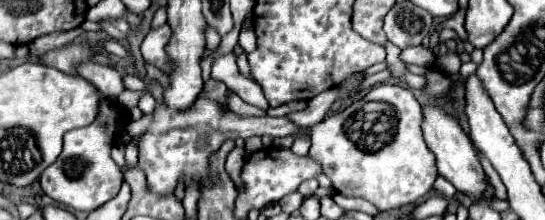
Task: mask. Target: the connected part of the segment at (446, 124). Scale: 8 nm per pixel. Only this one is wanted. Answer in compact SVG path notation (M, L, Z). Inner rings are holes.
M426 106L422 130L424 130L424 140L426 140L428 148L436 156L438 176L446 178L460 194L466 194L472 200L480 200L488 192L490 182L488 182L488 176L484 174L484 168L480 164L480 158L478 158L478 152L476 152L472 140L460 128L458 120L448 116L440 106Z

